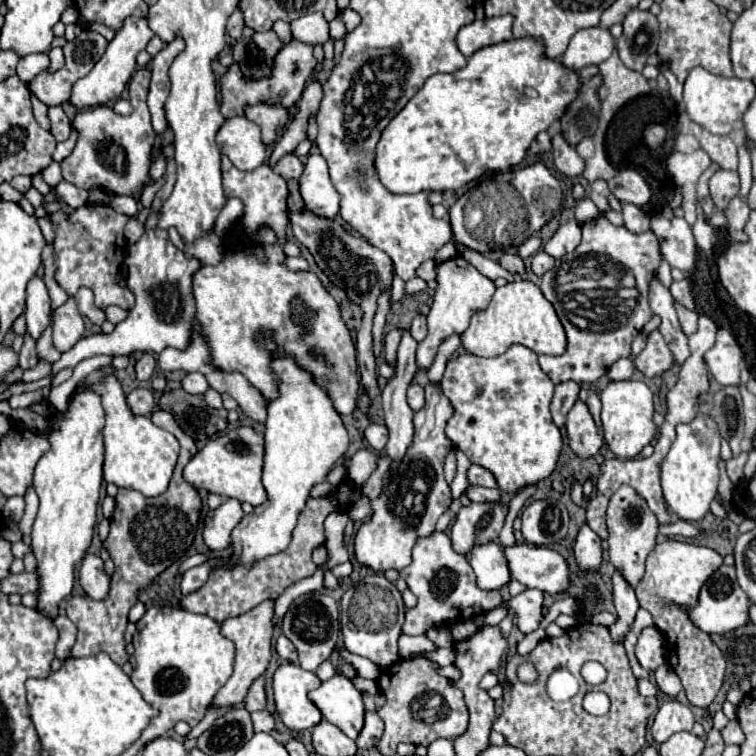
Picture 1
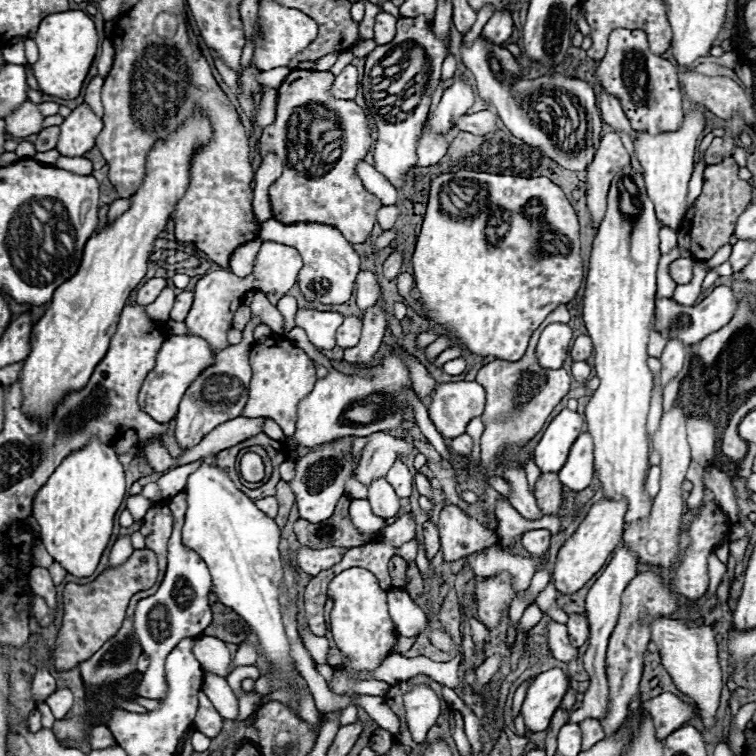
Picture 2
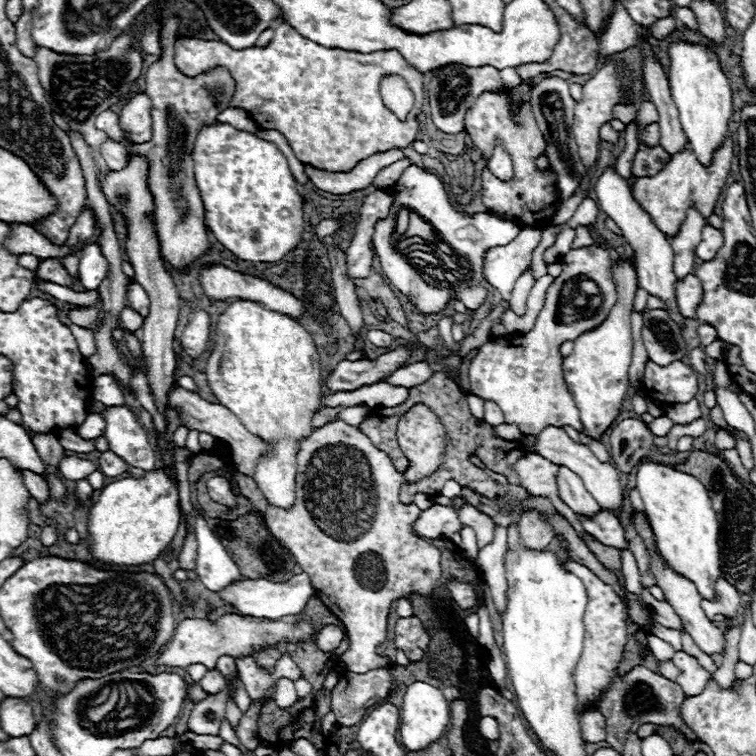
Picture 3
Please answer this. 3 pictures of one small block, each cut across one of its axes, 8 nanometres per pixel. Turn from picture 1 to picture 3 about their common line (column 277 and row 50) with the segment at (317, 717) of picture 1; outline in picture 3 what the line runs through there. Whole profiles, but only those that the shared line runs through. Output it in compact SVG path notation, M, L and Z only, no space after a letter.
M672 42L670 46L670 92L680 112L680 124L688 138L692 152L702 166L710 166L714 152L724 144L728 136L728 124L732 118L732 90L728 78L722 74L716 54L704 46L692 46L686 42Z

